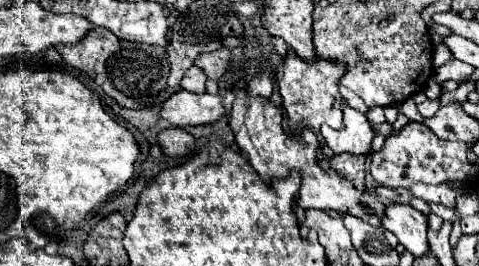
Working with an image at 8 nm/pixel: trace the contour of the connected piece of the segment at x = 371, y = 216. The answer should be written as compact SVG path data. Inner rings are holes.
M240 82L238 88L234 90L236 100L230 110L230 118L232 118L230 126L236 136L236 144L240 146L242 152L246 152L250 164L260 174L260 178L270 186L276 178L278 180L288 178L292 170L298 170L302 178L298 206L302 210L320 208L320 210L334 210L340 214L352 214L374 228L382 228L382 220L386 216L386 204L376 194L356 190L354 184L346 180L342 174L338 174L336 170L322 170L318 166L318 156L316 156L320 152L316 134L312 130L302 130L298 136L288 136L282 130L280 110L270 102L260 102L260 98L248 102L244 98L244 86L246 84Z

